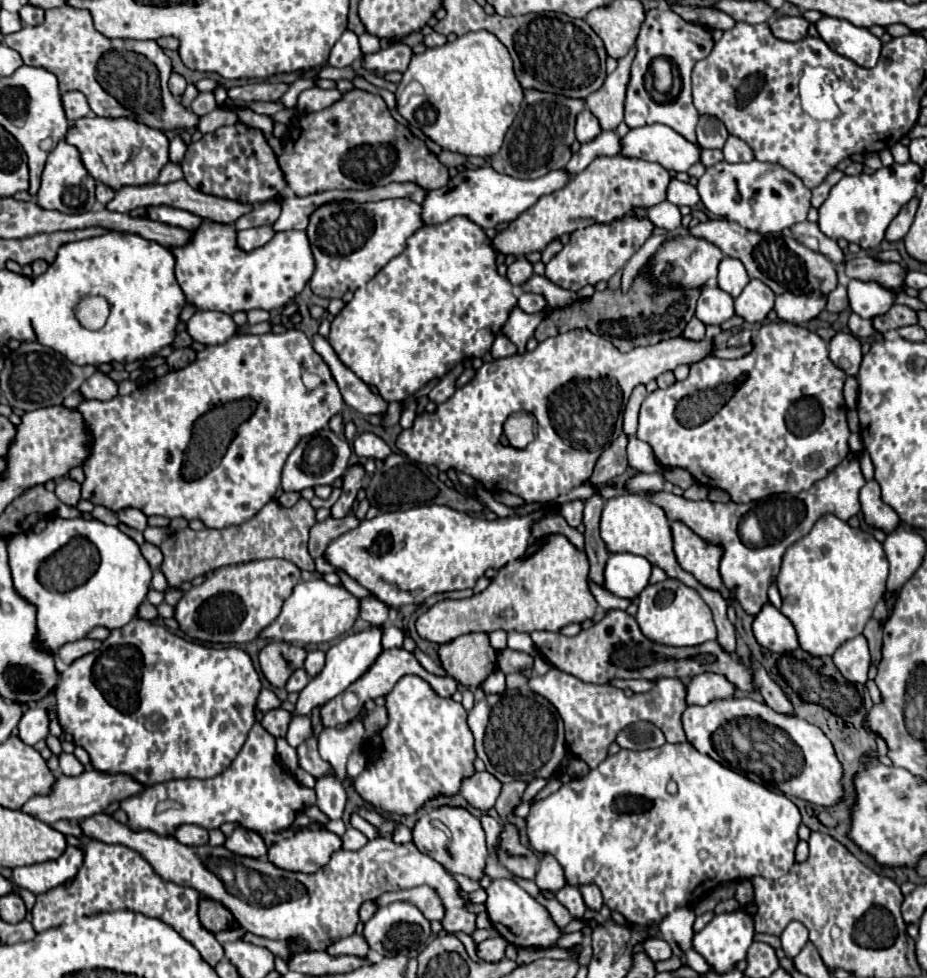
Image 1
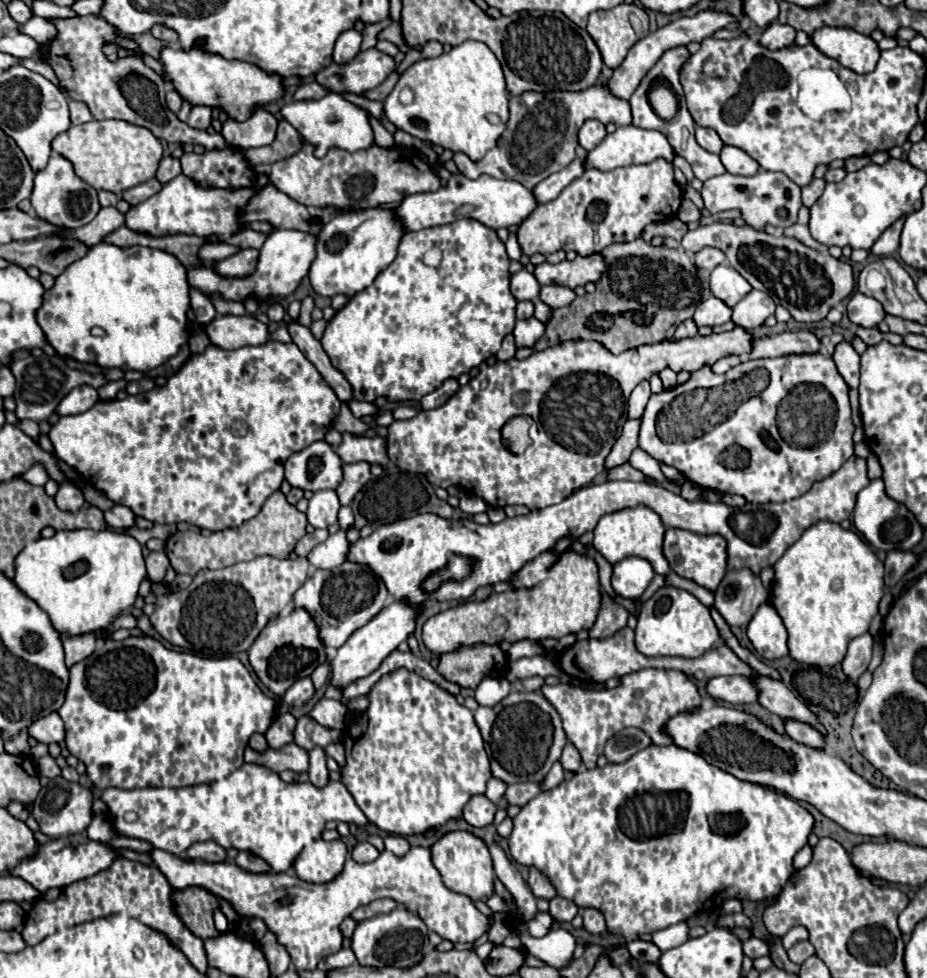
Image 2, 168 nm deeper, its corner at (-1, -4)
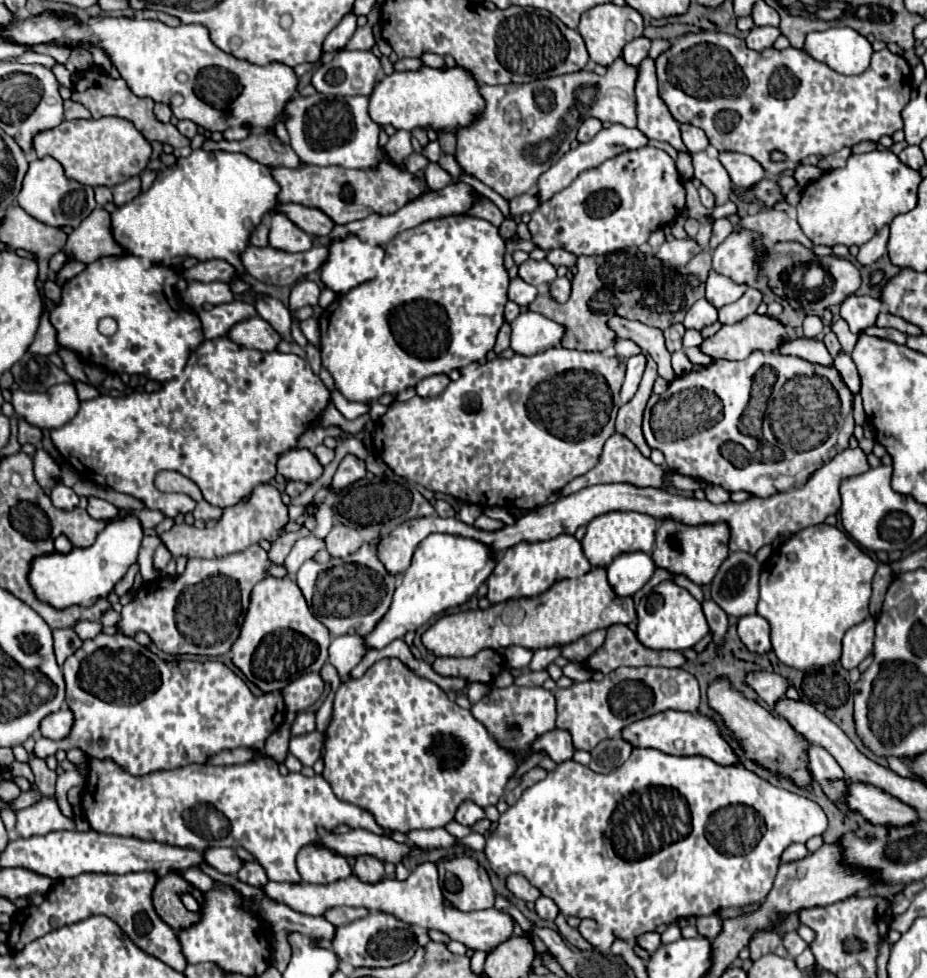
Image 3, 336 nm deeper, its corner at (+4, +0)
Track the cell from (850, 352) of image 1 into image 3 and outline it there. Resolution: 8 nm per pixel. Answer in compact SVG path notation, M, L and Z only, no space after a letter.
M839 352L833 360L833 366L837 368L837 372L841 374L843 382L847 384L847 388L855 394L859 392L859 374L857 374L857 366L851 360L851 356L847 352Z

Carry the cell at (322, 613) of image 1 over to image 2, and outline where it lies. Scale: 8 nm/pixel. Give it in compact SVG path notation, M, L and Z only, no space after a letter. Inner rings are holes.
M350 560L330 570L310 572L306 582L294 594L294 606L308 608L308 612L314 616L316 624L320 626L320 636L324 644L334 648L340 648L352 636L354 630L368 624L386 606L386 600L388 600L388 590L380 580L380 576L372 572L368 566L350 562ZM332 578L336 582L330 582ZM322 596L324 596L324 602L322 602Z

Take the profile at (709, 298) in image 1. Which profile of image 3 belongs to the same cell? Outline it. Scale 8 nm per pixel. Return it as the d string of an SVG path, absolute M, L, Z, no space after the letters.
M701 298L689 308L689 312L687 312L685 320L683 320L683 326L701 330L703 326L709 326L713 322L717 322L717 308L713 304L709 304L709 300Z

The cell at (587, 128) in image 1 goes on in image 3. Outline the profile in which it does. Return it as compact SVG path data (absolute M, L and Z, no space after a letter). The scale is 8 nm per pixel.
M587 118L587 120L581 124L579 132L577 132L577 140L579 140L579 142L589 142L601 128L603 128L603 126L601 126L601 122L599 122L597 118Z

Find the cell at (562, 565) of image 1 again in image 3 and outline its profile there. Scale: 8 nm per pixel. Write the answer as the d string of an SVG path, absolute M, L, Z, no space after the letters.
M591 568L585 576L555 582L539 596L491 604L485 610L477 608L441 616L423 632L421 640L435 656L473 656L483 648L497 650L507 646L525 646L537 650L545 646L565 646L597 628L629 624L633 618L633 600L619 598L611 590L605 568Z

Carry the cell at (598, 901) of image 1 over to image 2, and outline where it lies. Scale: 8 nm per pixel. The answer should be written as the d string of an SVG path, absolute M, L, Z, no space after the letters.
M584 908L580 914L582 914L582 918L584 918L584 928L586 928L590 934L606 934L606 932L608 932L606 922L604 922L604 916L602 916L598 910Z

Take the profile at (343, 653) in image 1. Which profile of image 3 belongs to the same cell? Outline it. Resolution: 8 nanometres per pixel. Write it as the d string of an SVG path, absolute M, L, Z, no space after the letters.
M429 534L415 550L411 566L403 572L387 614L363 638L367 650L381 650L407 632L415 632L445 610L467 602L489 578L493 568L495 560L489 556L485 544L451 534Z

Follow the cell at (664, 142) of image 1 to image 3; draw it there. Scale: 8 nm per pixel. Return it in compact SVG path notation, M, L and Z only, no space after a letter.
M613 124L611 128L603 128L593 140L589 140L589 142L585 142L585 144L579 144L575 150L569 150L555 166L551 166L551 168L539 178L539 182L537 182L537 192L539 192L539 196L541 196L541 202L547 200L547 198L551 198L555 192L567 188L567 186L577 178L579 172L589 170L589 168L597 168L597 166L601 166L605 160L609 160L609 158L613 158L613 156L619 156L619 154L625 152L625 150L639 150L639 148L647 146L647 142L649 142L649 138L647 138L639 128L625 128L623 124Z

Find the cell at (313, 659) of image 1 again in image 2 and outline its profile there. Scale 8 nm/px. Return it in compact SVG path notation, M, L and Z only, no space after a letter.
M320 664L314 674L312 674L312 680L314 680L314 686L316 688L322 688L326 682L328 682L328 676L330 676L330 668L328 664Z

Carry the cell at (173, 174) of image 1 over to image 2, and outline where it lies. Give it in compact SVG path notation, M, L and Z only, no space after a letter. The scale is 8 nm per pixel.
M152 178L152 180L148 180L148 182L142 182L142 184L138 184L138 186L132 186L132 188L124 190L124 192L122 192L122 200L126 200L130 206L136 206L136 204L144 202L146 198L158 194L158 188L162 188L162 184L160 184L156 178Z

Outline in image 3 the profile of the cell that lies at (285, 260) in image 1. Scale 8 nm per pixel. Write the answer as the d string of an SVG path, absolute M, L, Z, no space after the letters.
M273 214L269 226L269 246L283 252L305 252L313 246L311 236L297 228L287 216Z

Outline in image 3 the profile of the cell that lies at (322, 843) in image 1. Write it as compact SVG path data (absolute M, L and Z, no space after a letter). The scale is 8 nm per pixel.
M307 844L297 854L297 870L303 882L329 884L339 878L347 878L353 870L343 856L321 848L319 844Z

